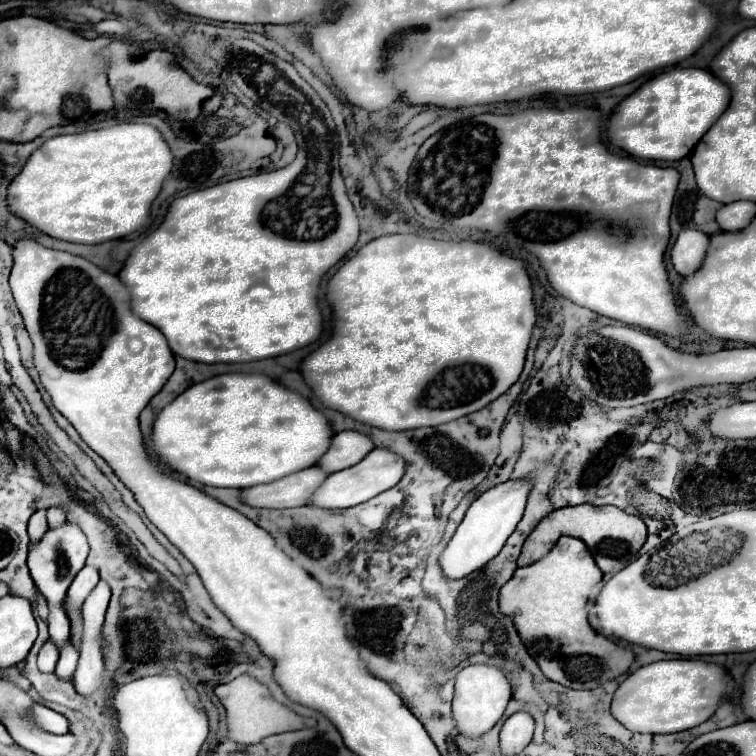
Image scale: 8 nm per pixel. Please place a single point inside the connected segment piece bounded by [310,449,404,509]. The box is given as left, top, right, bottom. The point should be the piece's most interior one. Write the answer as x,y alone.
381,470

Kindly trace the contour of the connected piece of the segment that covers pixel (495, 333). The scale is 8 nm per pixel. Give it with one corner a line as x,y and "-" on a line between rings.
386,235
366,243
352,259
348,259
328,283
328,299
334,309
333,330
330,339
312,351
302,361
304,381
312,387
314,395
322,405
336,409
356,421
386,431
404,431
416,427
434,427
474,411
484,409
500,395
504,395
520,377
526,361
526,351
532,339
532,329
536,323
536,309
532,303
532,285
526,267
520,259
500,253
482,241
438,241
422,235

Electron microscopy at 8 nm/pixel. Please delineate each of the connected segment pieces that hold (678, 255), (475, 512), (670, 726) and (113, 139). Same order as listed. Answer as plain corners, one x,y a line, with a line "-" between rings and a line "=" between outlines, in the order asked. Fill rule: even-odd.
682,229
674,247
672,247
672,263
682,277
698,271
700,263
704,263
704,255
708,253
708,235
694,229
=
510,479
510,481
500,483
498,487
484,491
470,505
470,509
464,515
464,521
458,525
454,537
450,539
448,547
444,549
444,553
440,557
442,571
448,579
466,577
468,573
482,569
492,557
496,557
500,553
506,539
512,535
512,531
516,529
516,525
520,523
520,519
524,515
524,507
526,507
530,489
532,489
530,479
516,479
516,481
=
702,659
656,661
636,669
614,693
612,715
636,733
678,733
708,721
726,693
728,669
=
118,123
78,135
52,137
30,155
24,169
8,187
8,209
50,237
72,243
104,243
122,239
144,227
150,205
172,169
172,151
162,133
146,123

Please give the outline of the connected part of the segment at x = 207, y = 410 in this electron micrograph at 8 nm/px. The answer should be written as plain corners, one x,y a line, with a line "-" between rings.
262,373
216,375
208,381
188,387
160,411
152,431
152,445
156,453
174,471
202,485
238,489
272,483
276,479
282,479
284,475
312,467
314,463
318,463
320,455
328,451
330,441
332,429
328,417
322,411
314,409
306,397

